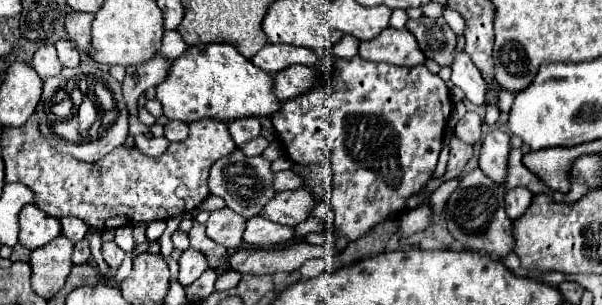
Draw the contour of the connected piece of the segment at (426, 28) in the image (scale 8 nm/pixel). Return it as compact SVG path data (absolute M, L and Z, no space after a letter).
M425 16L419 20L407 20L405 28L415 36L421 52L427 58L435 60L439 66L453 64L457 36L445 20L441 20L441 18L433 20L433 18Z

